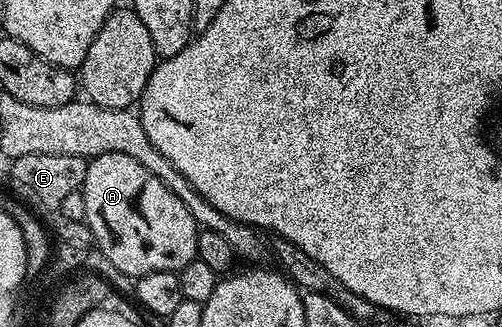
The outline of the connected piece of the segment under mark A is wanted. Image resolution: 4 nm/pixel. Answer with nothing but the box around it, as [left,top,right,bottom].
[83,153,198,277]

